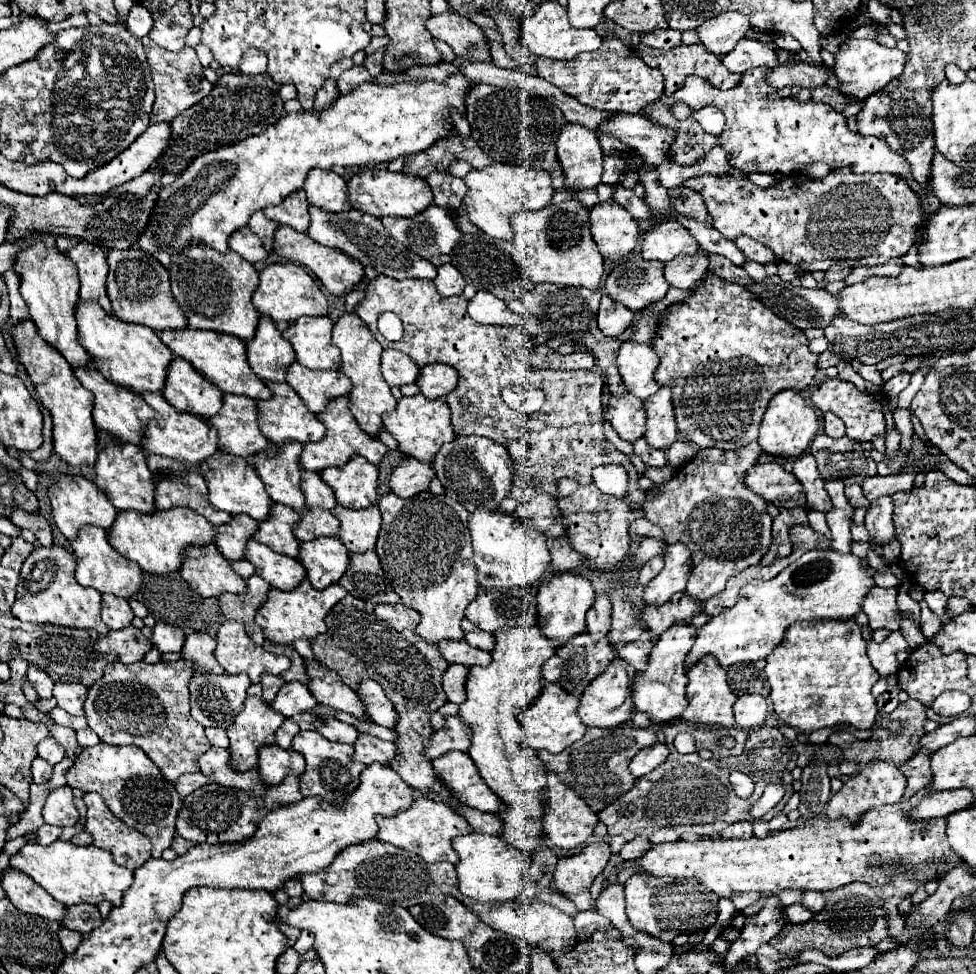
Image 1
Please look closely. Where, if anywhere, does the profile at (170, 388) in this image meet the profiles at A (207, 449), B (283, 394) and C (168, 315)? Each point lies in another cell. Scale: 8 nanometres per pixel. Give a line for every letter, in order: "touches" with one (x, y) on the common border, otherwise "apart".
A: touches (182, 411)
B: apart
C: apart

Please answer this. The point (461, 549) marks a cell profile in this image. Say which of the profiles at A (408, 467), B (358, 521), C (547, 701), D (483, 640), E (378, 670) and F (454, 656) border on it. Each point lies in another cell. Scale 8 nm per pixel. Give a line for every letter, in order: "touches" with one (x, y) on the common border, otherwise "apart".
A: touches (408, 497)
B: touches (380, 525)
C: apart
D: touches (461, 627)
E: touches (418, 623)
F: touches (449, 639)

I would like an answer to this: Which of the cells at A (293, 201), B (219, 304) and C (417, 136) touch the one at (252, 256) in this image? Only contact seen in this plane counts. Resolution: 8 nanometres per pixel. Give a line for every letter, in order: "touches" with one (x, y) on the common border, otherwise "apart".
A: apart
B: touches (241, 256)
C: touches (232, 233)

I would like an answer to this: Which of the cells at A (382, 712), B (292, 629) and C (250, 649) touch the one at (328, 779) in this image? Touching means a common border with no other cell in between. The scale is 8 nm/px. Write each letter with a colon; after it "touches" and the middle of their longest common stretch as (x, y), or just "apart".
A: apart
B: apart
C: apart

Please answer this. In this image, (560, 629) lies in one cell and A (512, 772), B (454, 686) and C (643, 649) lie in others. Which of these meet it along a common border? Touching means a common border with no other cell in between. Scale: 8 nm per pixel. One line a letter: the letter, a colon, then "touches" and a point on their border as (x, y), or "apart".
A: touches (547, 636)
B: apart
C: apart

